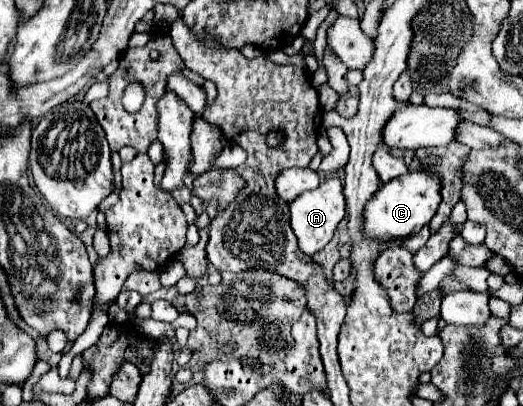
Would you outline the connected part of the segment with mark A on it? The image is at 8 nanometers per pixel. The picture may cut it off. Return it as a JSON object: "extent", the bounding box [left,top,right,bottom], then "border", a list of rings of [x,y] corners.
{"extent":[291,176,345,256],"border":[[[335,176],[319,184],[315,190],[303,192],[299,198],[291,202],[291,228],[299,240],[299,248],[313,256],[321,248],[327,246],[327,242],[333,238],[333,232],[337,230],[337,224],[345,216],[345,196],[343,196],[343,182]]]}

